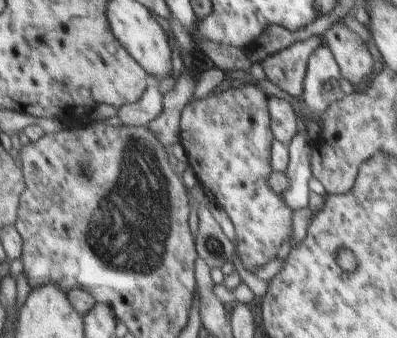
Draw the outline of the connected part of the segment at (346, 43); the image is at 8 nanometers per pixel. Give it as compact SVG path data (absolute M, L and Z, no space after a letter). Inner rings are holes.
M335 21L321 36L337 63L339 73L355 89L362 87L373 76L373 59L366 42L341 21Z

